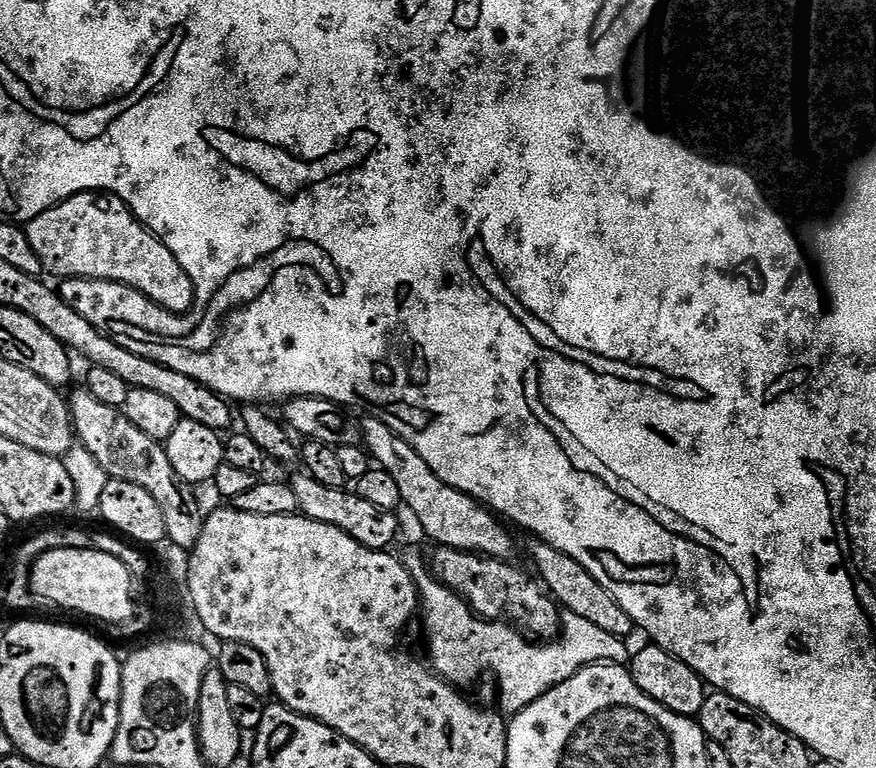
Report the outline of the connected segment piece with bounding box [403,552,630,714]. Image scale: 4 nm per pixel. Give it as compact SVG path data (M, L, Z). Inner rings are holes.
M412 552L409 556L405 555L403 561L416 582L418 608L422 616L424 612L424 636L428 639L428 652L432 655L432 671L453 686L472 684L479 678L480 672L493 672L500 683L499 707L505 713L515 714L530 706L530 702L566 682L579 668L601 662L629 663L630 651L621 637L606 634L606 630L594 626L594 622L586 622L586 618L578 618L578 614L565 611L562 635L551 642L536 643L511 624L478 618L462 597L432 575L425 557L423 560L418 553Z

